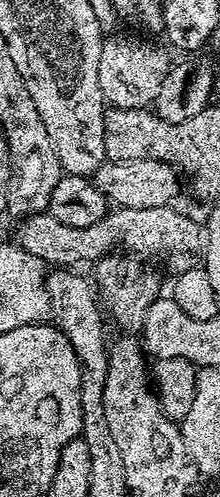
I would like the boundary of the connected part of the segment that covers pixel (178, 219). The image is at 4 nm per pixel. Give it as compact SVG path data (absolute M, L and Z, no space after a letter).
M169 204L164 207L148 207L147 209L119 209L107 212L100 223L92 223L92 227L67 227L60 223L49 211L35 213L33 217L27 217L21 222L18 229L17 244L24 251L36 255L41 261L45 261L50 267L78 267L85 261L101 262L105 253L113 249L127 249L135 253L135 258L159 257L166 261L175 274L180 274L186 269L196 265L194 256L199 256L204 245L204 233L190 217L177 213Z

